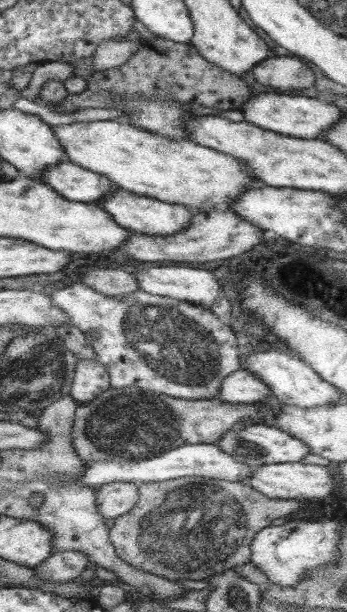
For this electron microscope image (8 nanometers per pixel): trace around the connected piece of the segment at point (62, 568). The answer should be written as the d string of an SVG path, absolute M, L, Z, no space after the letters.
M60 550L49 555L43 562L32 567L39 580L65 582L79 580L81 572L87 566L88 556L76 550Z

